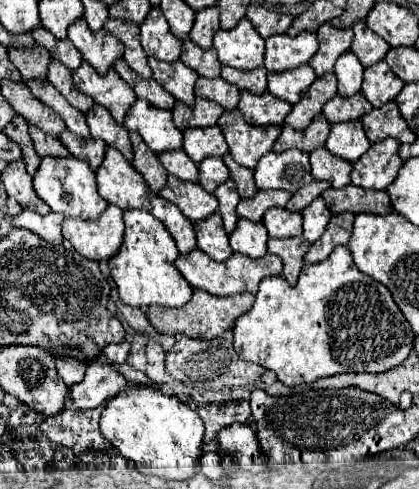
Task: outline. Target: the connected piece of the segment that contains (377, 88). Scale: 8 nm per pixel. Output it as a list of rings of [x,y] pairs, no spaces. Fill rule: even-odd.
[[[379,61],[365,69],[365,79],[361,93],[373,107],[381,107],[387,101],[393,101],[403,87],[403,81],[395,77],[395,73],[389,69],[385,61]]]

